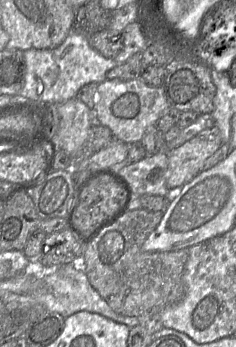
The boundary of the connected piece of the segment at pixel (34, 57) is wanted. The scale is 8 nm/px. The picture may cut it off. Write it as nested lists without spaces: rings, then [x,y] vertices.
[[[71,31],[66,39],[53,49],[28,49],[23,51],[26,64],[24,84],[19,96],[49,104],[60,104],[75,98],[78,91],[89,83],[102,83],[106,74],[117,63],[93,49],[89,37]]]

